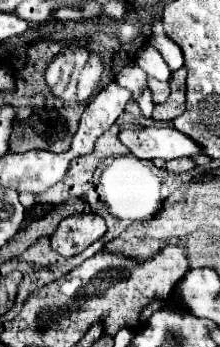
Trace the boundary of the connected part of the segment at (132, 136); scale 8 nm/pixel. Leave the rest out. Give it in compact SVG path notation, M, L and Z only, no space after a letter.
M145 127L135 131L121 131L119 139L129 147L129 151L139 159L179 159L201 155L199 143L191 137L179 133L173 127Z

